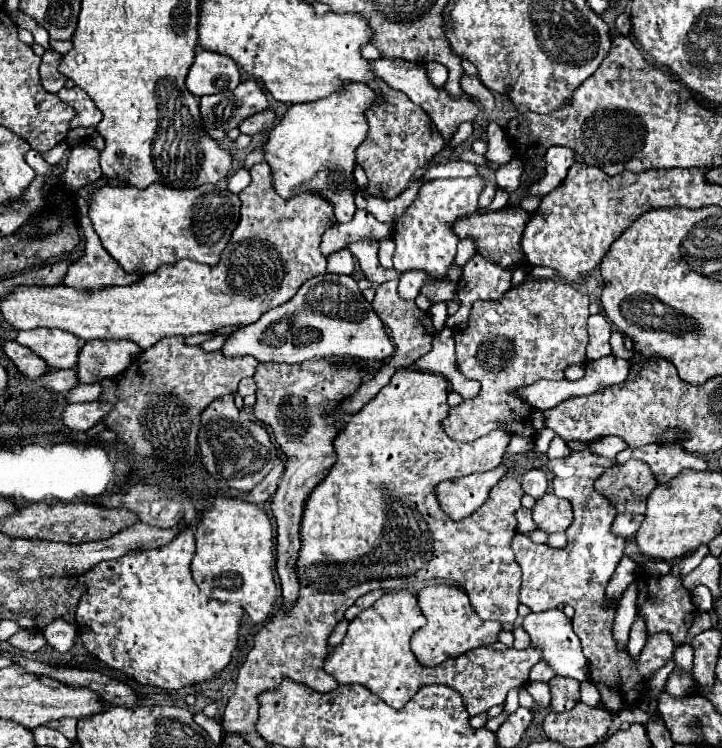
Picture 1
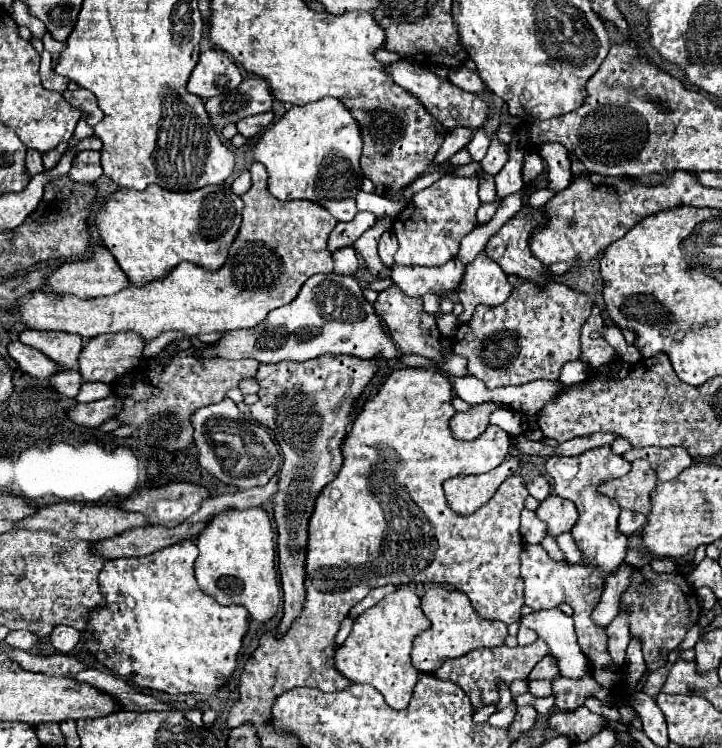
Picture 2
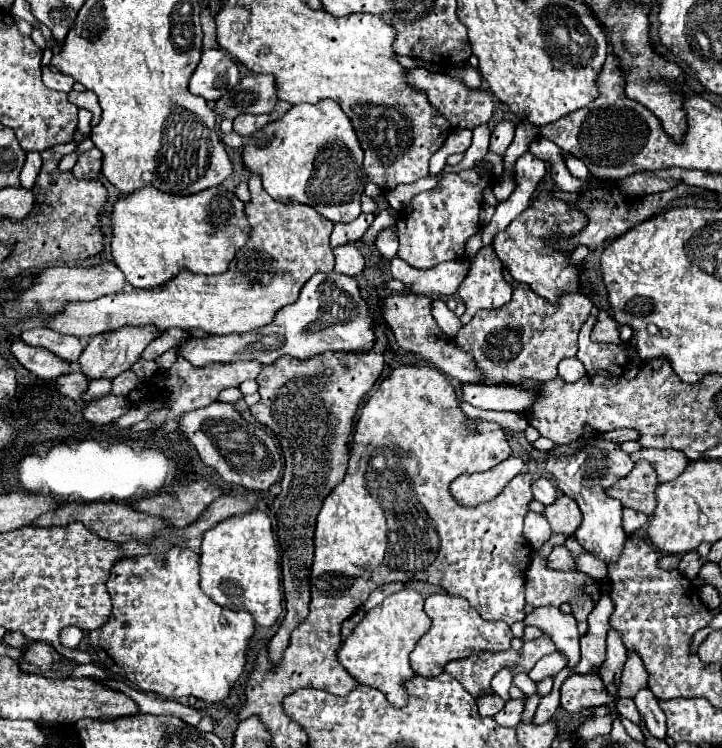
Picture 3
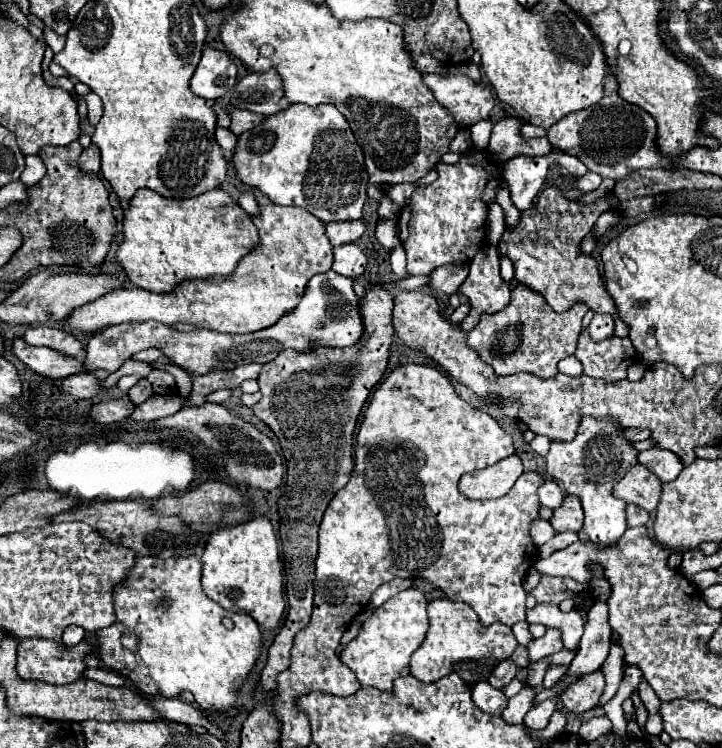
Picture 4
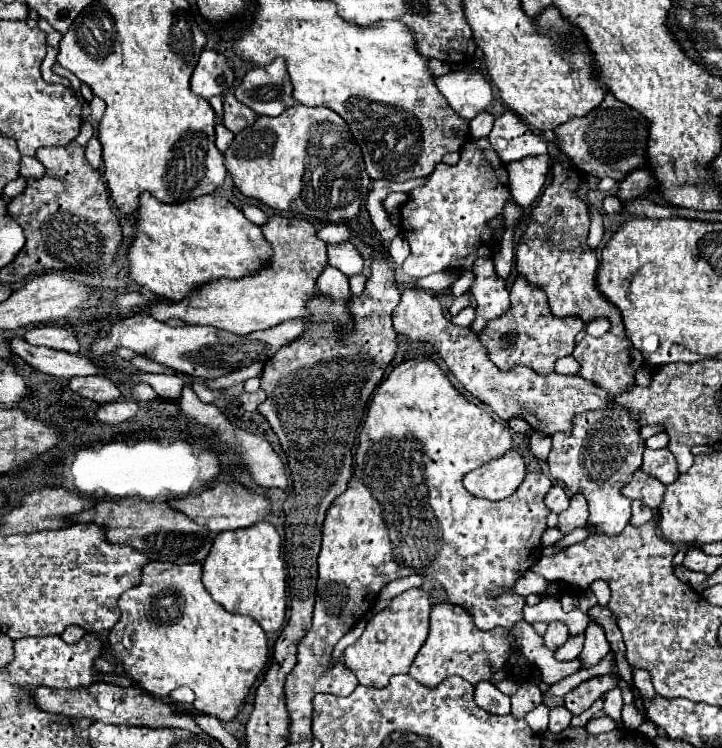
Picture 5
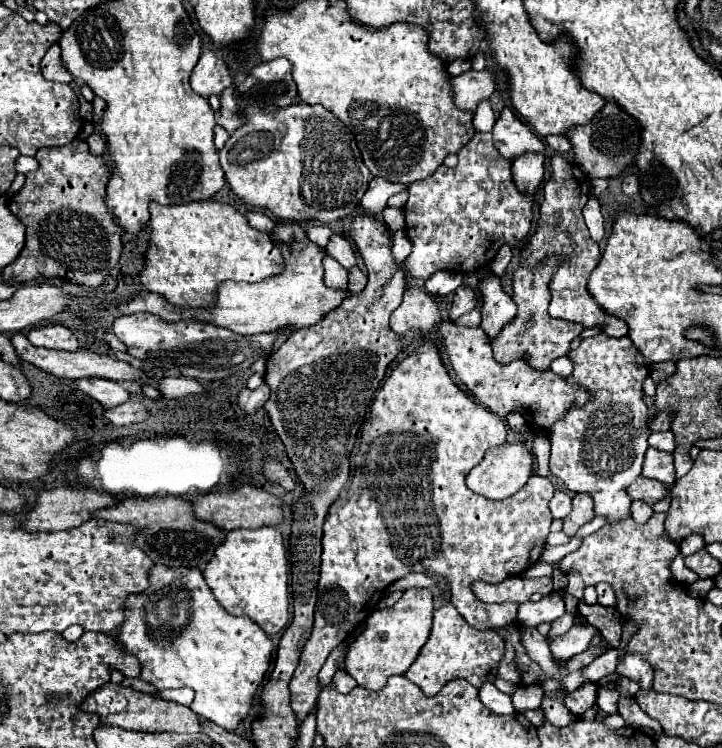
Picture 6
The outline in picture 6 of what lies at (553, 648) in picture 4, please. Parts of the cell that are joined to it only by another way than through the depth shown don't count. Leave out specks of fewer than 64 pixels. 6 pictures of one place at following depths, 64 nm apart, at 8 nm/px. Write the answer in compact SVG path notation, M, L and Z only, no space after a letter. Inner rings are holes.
M564 614L562 618L554 620L554 622L552 622L552 628L550 628L550 632L548 632L548 640L554 640L554 638L564 636L564 634L572 628L572 618L574 618L574 614Z

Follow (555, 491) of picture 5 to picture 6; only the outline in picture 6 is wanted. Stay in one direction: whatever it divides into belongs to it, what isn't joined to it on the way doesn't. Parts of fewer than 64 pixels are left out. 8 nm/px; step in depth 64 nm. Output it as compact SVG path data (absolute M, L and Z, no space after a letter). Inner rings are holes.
M554 492L552 500L550 500L550 510L554 518L564 518L568 516L568 512L572 510L572 498L566 492Z

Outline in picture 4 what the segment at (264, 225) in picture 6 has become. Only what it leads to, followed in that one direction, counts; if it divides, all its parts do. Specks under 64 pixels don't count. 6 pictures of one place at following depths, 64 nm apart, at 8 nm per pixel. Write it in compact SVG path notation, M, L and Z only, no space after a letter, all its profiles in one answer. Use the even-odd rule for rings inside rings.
M246 190L246 192L242 192L242 194L240 194L238 204L240 204L240 206L242 206L250 216L258 212L258 208L256 208L256 200L254 200L254 194L252 194L250 190Z

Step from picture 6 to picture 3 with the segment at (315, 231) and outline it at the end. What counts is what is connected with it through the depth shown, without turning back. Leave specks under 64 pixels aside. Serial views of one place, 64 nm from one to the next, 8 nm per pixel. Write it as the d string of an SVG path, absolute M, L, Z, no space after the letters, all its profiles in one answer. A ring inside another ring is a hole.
M360 214L354 222L350 224L334 224L334 230L330 234L330 248L344 246L344 244L354 244L360 240L360 236L366 232L366 228L374 222L374 214Z

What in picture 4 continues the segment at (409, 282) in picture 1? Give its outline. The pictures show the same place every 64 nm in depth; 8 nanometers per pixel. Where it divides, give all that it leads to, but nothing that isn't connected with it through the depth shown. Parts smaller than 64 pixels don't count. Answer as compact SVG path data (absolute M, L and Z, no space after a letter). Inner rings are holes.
M396 246L394 252L390 254L390 262L392 262L392 272L396 274L396 278L408 278L408 270L406 270L406 256L402 246ZM468 262L462 264L444 264L440 268L436 268L428 278L428 288L432 290L440 290L442 294L454 294L458 292L460 284L466 280L468 276Z

